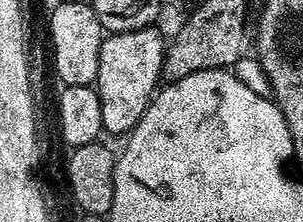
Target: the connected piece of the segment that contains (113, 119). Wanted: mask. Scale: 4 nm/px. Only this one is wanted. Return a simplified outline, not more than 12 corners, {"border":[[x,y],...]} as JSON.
{"border":[[155,26],[107,34],[93,85],[108,135],[130,134],[157,93]]}

